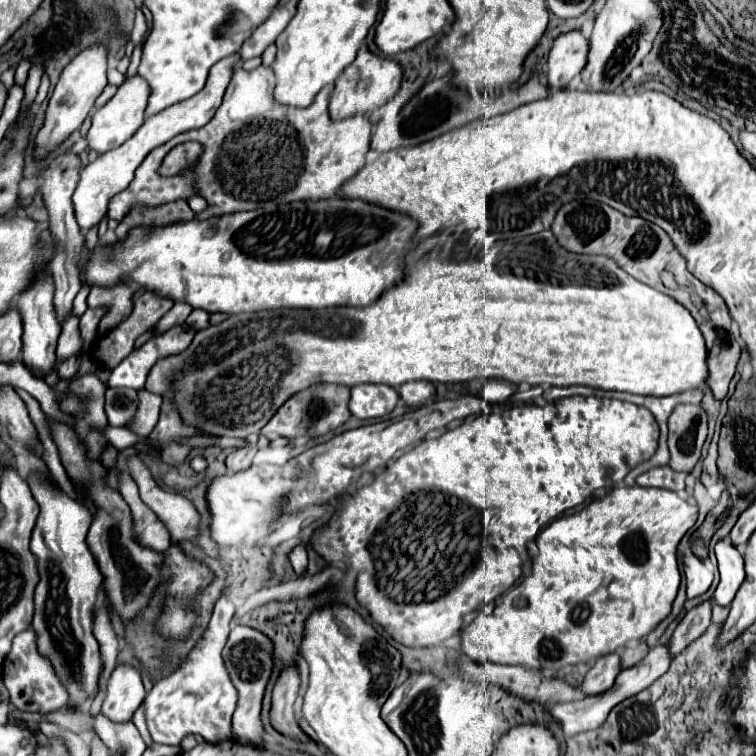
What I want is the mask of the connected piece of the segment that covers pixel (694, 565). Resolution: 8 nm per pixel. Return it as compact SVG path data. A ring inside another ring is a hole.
M693 553L685 555L683 571L685 571L685 577L687 577L687 599L699 597L711 587L715 571L712 563L710 564L708 567L703 561L699 561Z

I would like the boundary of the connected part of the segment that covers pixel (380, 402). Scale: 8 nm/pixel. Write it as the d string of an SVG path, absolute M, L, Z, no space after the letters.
M375 383L355 385L351 389L349 411L357 419L379 419L389 415L395 409L397 401L399 393L389 385L375 385Z

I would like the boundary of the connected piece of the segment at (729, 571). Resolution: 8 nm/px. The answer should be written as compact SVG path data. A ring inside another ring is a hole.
M719 541L715 545L715 555L717 555L717 563L719 563L721 581L719 581L717 589L715 589L713 599L721 607L727 607L733 601L737 589L741 587L741 583L745 579L743 557L731 543L725 543L725 541Z

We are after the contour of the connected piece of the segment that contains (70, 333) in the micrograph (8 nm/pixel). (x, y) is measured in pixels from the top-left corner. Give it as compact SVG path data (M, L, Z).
M69 317L67 323L63 323L59 335L59 345L57 345L57 357L59 357L59 361L63 363L69 357L73 357L75 353L80 352L81 345L82 339L79 331L79 319L77 317Z

